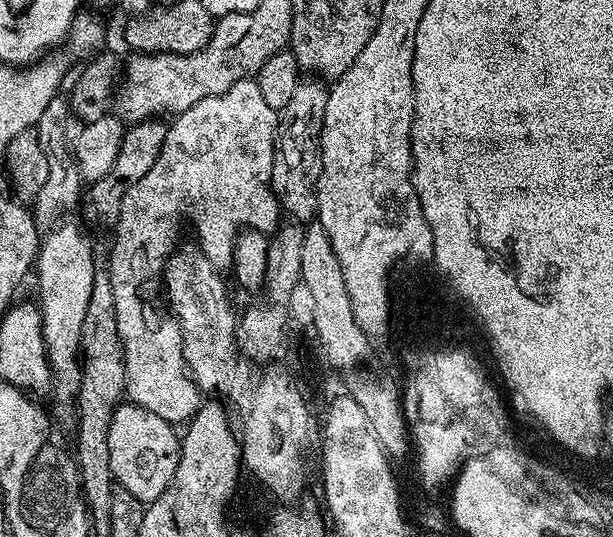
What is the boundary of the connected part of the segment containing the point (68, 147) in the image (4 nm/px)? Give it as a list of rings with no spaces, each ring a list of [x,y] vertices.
[[[58,94],[52,99],[50,106],[42,110],[40,121],[34,125],[36,137],[42,146],[42,154],[46,154],[46,166],[50,169],[46,174],[46,182],[42,190],[38,190],[38,198],[34,202],[34,219],[36,227],[41,230],[59,224],[65,214],[71,213],[68,211],[75,204],[77,207],[81,203],[82,181],[76,165],[76,139],[81,127],[81,121],[72,110],[69,97],[64,94]]]

